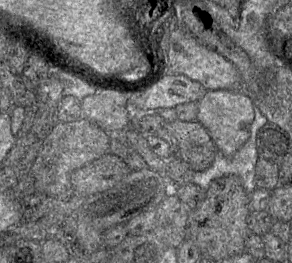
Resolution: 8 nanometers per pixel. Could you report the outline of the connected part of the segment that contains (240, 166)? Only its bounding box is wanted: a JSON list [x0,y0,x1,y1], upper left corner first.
[192,104,268,195]

